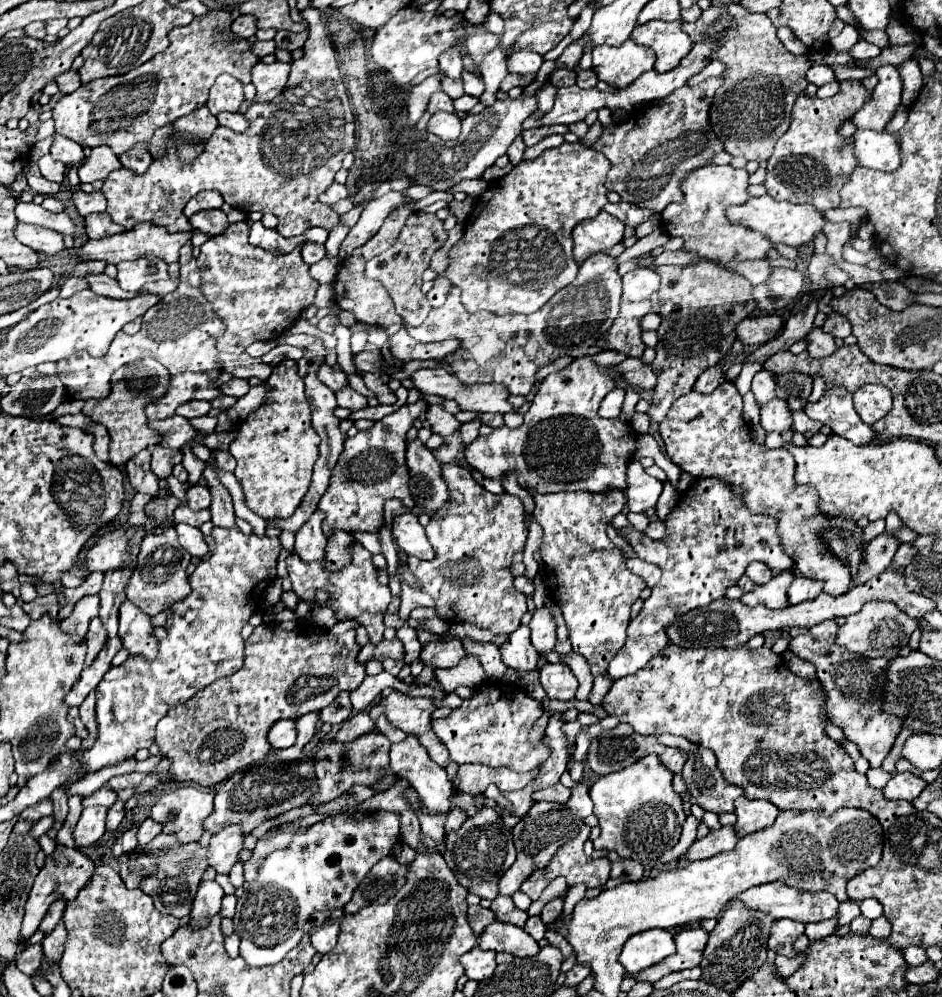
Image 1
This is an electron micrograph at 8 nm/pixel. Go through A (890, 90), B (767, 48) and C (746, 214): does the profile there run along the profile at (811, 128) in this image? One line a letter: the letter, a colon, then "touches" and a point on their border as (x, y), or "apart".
A: touches (861, 105)
B: touches (787, 129)
C: touches (794, 203)

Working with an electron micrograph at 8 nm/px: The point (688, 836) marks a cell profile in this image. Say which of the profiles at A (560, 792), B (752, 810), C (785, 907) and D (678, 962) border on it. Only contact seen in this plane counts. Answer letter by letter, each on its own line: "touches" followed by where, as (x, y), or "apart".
A: apart
B: apart
C: apart
D: apart

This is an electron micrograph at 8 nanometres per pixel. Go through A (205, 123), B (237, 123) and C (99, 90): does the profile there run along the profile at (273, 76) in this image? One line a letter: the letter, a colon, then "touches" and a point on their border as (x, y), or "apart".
A: apart
B: apart
C: touches (250, 71)

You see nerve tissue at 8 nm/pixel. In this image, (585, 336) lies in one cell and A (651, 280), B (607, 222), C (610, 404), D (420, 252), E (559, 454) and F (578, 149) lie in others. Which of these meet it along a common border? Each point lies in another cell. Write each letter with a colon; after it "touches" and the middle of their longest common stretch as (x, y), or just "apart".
A: touches (621, 288)
B: touches (592, 255)
C: apart
D: touches (422, 322)
E: touches (582, 356)
F: touches (511, 313)

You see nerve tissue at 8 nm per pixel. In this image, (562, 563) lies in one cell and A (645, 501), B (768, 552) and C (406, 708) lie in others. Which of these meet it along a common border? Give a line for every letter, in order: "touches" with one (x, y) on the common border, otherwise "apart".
A: touches (625, 499)
B: touches (618, 652)
C: apart

